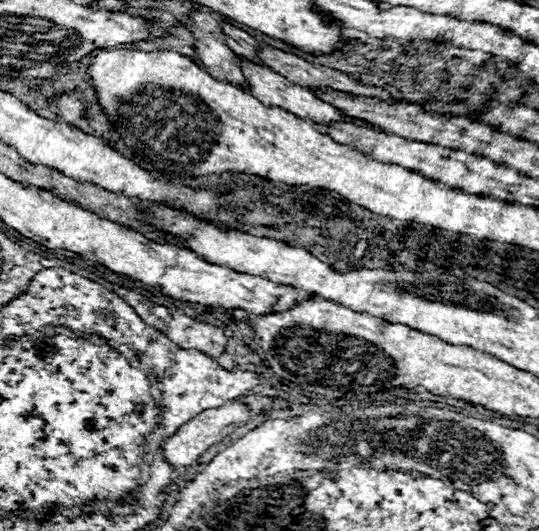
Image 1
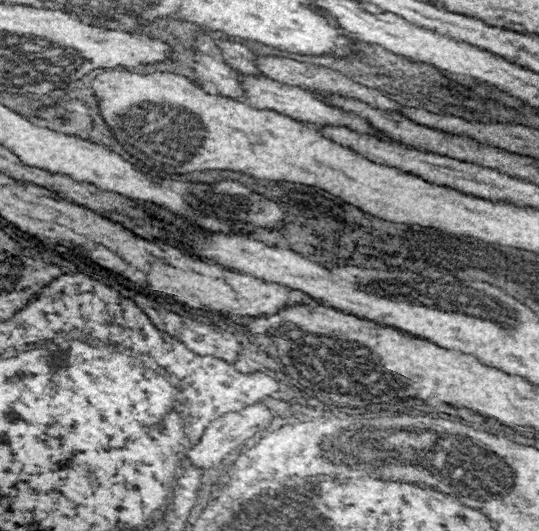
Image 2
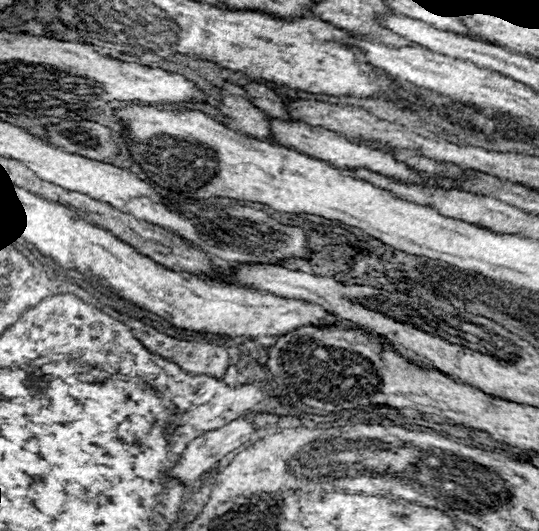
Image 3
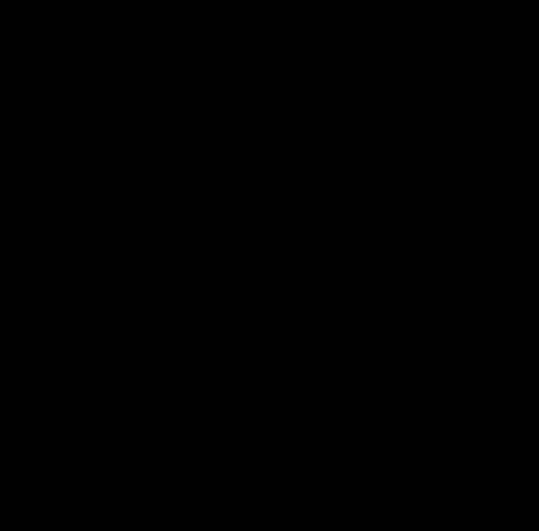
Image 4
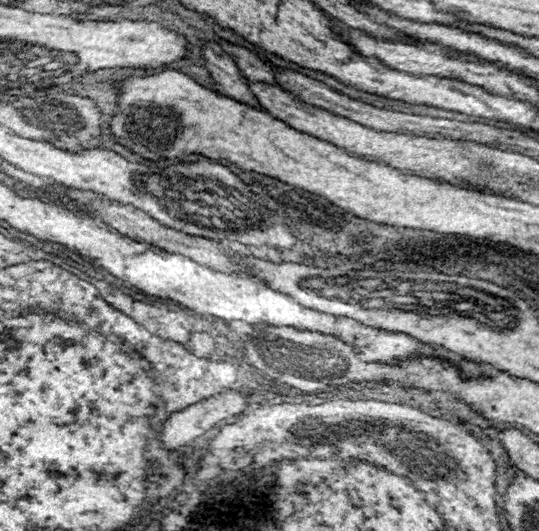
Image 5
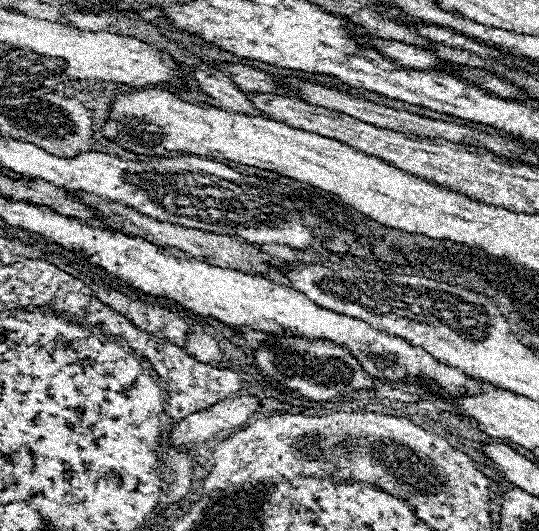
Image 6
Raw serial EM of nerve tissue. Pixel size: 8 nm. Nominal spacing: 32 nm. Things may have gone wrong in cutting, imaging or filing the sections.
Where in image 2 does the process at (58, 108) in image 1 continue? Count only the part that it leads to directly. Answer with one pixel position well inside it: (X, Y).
(65, 117)

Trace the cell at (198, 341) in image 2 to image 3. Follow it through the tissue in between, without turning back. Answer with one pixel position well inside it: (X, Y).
(202, 360)

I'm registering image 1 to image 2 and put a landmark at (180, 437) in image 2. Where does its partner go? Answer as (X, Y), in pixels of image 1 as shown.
(159, 429)

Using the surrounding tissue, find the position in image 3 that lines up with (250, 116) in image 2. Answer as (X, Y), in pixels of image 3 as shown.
(269, 153)

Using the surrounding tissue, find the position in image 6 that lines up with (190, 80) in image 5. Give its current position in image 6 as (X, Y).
(175, 95)

